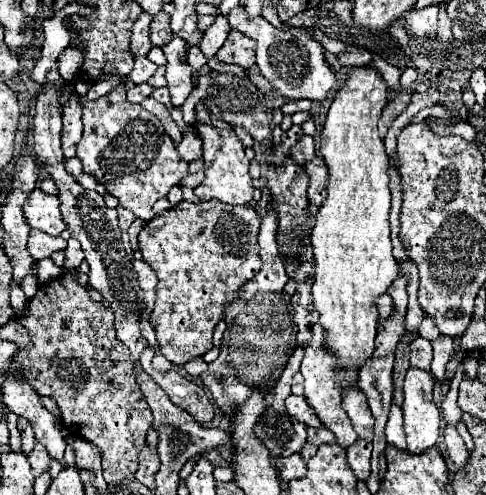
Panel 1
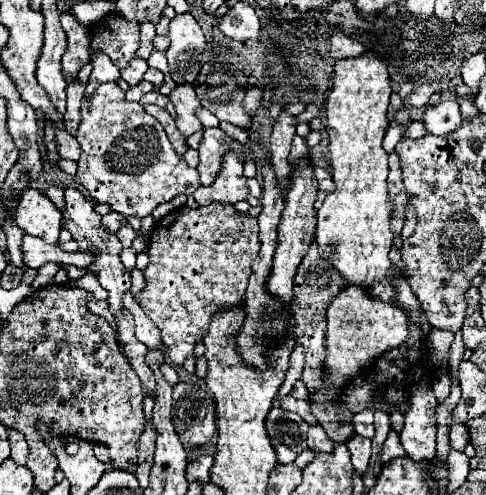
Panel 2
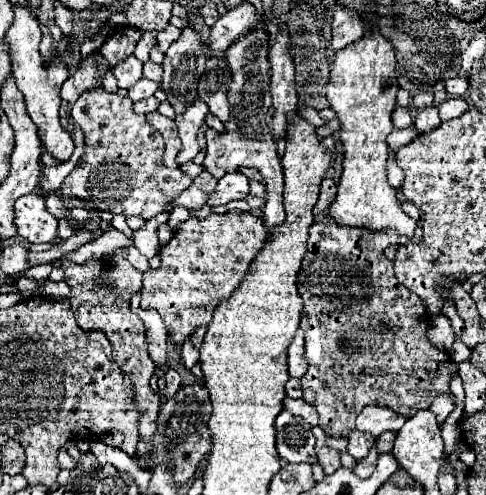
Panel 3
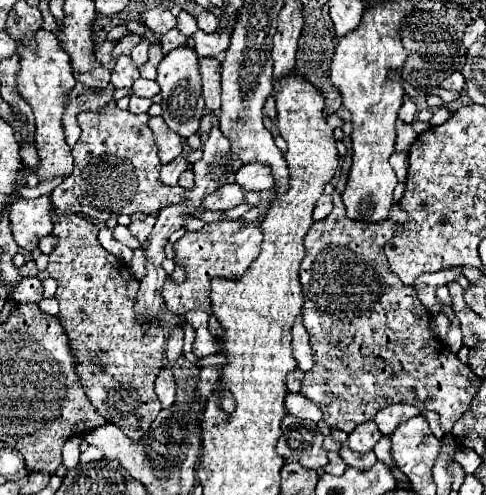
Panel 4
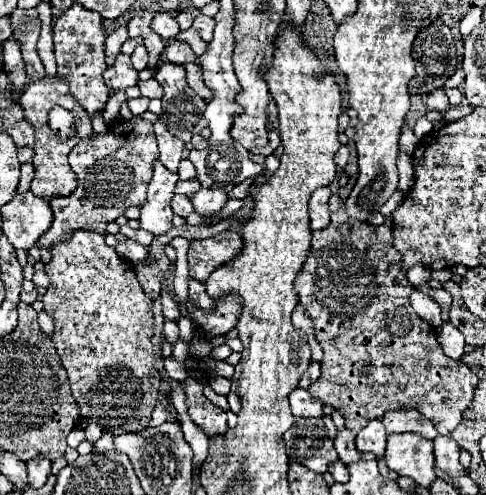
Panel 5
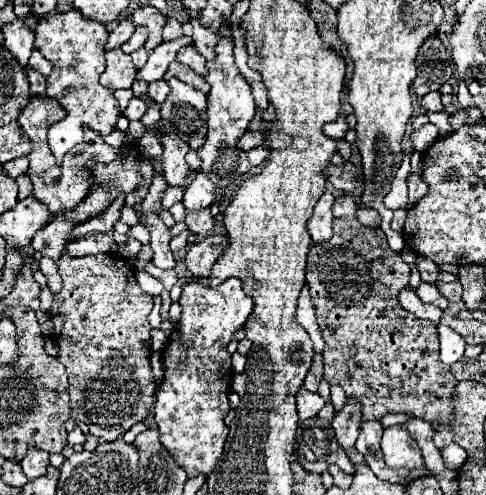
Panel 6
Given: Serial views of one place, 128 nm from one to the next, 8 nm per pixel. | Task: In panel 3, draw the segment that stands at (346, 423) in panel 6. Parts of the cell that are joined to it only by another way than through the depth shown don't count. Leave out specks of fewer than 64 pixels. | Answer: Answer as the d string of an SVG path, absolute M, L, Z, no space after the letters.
M373 446L368 452L368 456L364 458L364 460L358 460L356 462L356 468L354 468L354 474L356 476L360 476L360 478L368 478L372 472L374 472L374 468L376 468L378 460L378 449L376 446Z

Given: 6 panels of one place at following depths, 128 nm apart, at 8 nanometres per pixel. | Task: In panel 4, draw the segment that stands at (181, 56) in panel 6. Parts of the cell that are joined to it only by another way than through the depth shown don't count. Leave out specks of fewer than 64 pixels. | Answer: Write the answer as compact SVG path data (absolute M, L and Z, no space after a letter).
M178 30L166 32L166 34L160 38L160 42L162 42L162 52L164 52L164 54L172 52L174 48L180 48L180 46L188 46L188 44L190 44L188 38L182 36Z

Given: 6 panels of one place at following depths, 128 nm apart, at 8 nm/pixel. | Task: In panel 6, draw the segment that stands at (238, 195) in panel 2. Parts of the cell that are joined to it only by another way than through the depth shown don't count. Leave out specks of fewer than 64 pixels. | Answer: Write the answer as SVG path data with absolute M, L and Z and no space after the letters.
M198 172L196 178L188 184L182 204L188 210L198 210L198 208L208 208L212 200L214 200L214 184L212 180L208 180L208 176L204 176L204 172Z

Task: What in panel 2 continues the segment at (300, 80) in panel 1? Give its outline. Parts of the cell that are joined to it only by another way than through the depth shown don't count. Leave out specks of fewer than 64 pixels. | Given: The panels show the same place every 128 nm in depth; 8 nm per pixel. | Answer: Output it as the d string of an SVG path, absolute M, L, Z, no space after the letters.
M236 2L220 20L218 28L224 36L232 40L248 40L260 38L260 20L254 8L246 2Z

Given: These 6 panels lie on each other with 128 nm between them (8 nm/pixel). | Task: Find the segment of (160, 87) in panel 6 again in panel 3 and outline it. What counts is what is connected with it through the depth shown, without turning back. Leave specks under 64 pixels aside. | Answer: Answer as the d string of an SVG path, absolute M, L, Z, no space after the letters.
M140 78L140 80L128 90L128 98L134 100L134 102L136 102L136 100L144 100L144 98L152 96L158 88L160 88L158 82L152 82L152 80L148 80L148 78Z

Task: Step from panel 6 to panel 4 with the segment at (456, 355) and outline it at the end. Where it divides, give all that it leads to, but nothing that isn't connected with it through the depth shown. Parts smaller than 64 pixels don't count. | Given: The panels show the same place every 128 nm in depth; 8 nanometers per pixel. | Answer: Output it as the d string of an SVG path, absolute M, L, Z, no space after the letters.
M456 324L450 326L450 330L448 330L446 338L444 338L444 344L446 344L448 350L452 350L454 354L462 348L462 332L460 332L460 326L456 326Z

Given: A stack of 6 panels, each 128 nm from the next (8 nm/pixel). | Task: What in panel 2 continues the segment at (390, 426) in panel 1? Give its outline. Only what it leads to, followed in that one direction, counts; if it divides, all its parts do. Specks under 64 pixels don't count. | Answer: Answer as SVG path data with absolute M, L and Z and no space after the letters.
M390 430L390 434L388 434L386 440L388 442L384 442L384 446L382 446L382 464L390 462L392 458L400 458L400 456L406 454L404 448L402 448L402 444L400 444L400 434L398 432Z

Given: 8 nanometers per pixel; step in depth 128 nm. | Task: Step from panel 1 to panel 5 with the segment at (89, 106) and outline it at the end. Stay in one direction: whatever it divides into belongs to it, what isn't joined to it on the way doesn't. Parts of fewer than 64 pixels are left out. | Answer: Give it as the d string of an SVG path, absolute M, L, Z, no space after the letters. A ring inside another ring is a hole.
M134 116L128 122L120 120L108 128L108 134L94 134L92 140L82 140L70 152L70 166L78 176L78 188L70 196L56 196L50 200L54 222L50 230L40 236L36 246L50 250L56 240L64 240L64 236L70 236L76 228L114 222L128 206L142 206L156 160L158 148L152 124L140 116ZM176 194L176 196L172 198L172 210L174 210L174 214L178 214L178 216L182 216L182 218L186 218L188 214L194 212L192 202L190 202L188 196L184 196L184 194Z

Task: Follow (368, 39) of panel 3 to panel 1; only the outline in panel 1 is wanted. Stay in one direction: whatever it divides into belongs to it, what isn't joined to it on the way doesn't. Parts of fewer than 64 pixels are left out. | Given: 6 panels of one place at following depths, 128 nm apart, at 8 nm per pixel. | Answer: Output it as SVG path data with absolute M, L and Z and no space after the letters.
M370 66L348 70L346 84L336 92L334 102L328 110L320 152L326 160L330 178L328 178L328 196L318 208L316 226L312 230L312 248L316 264L316 282L312 286L314 306L320 312L320 324L326 328L326 348L336 354L342 368L352 364L364 364L370 360L374 350L378 312L374 298L388 292L390 284L398 278L400 266L392 256L390 246L390 188L388 188L388 156L384 152L384 142L378 134L378 120L388 102L388 86Z

